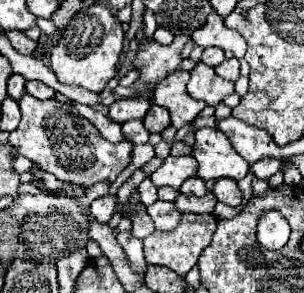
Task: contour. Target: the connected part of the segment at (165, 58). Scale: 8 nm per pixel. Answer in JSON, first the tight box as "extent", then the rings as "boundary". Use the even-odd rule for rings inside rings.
{"extent":[135,35,189,83],"boundary":[[[178,35],[171,47],[159,45],[153,39],[145,45],[139,45],[139,53],[135,57],[135,69],[141,71],[141,83],[159,83],[169,73],[173,73],[181,63],[181,49],[189,40],[188,35]]]}

